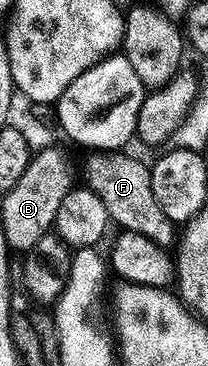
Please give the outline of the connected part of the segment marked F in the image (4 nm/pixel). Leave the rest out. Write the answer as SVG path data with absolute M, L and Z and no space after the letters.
M111 151L106 155L91 155L87 161L86 184L99 196L101 203L105 203L108 218L112 222L120 221L124 230L152 237L157 244L168 248L174 244L177 233L173 231L174 222L168 219L153 195L151 170L147 167L142 169L133 158L125 154L123 151Z

